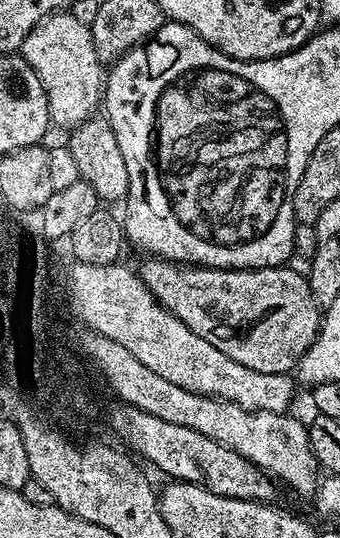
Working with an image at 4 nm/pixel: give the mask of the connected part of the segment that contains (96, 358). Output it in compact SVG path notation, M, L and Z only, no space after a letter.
M99 334L89 338L93 339L83 343L84 354L88 362L93 362L98 373L109 382L110 389L117 394L116 398L120 402L129 403L155 417L163 417L163 421L171 425L195 429L202 439L210 439L235 450L270 476L277 479L279 477L289 483L299 494L308 497L316 494L319 464L313 447L309 444L308 426L304 422L301 423L286 412L247 411L233 402L215 399L211 395L200 395L179 385L171 385L171 381L159 377L159 373L151 373L151 369L147 369L143 361L131 357L131 353L123 349L123 345Z

